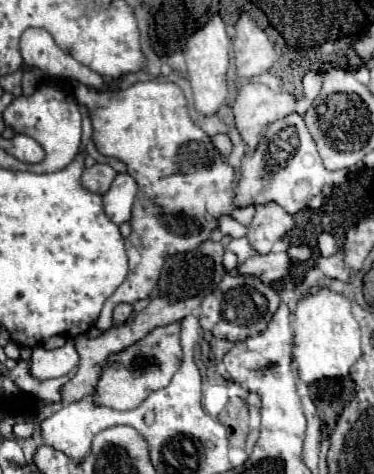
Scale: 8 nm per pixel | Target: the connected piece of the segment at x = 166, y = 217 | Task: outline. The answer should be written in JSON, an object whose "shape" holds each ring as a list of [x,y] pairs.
{"shape":[[[148,80],[148,82],[136,82],[126,90],[108,90],[98,92],[84,84],[74,84],[74,96],[80,106],[86,106],[92,118],[92,140],[100,154],[116,158],[126,164],[128,174],[138,184],[138,194],[132,206],[132,234],[126,238],[126,252],[130,260],[130,272],[122,286],[106,300],[100,318],[96,326],[100,330],[112,328],[112,310],[120,302],[134,304],[136,300],[144,300],[150,296],[150,292],[158,286],[162,268],[166,258],[192,252],[200,244],[204,244],[210,234],[218,228],[220,216],[232,216],[234,220],[242,224],[250,224],[254,216],[254,206],[238,208],[234,204],[236,198],[236,174],[234,168],[226,162],[226,158],[214,148],[210,136],[196,126],[196,122],[190,118],[188,102],[182,92],[182,88],[168,80]]]}

